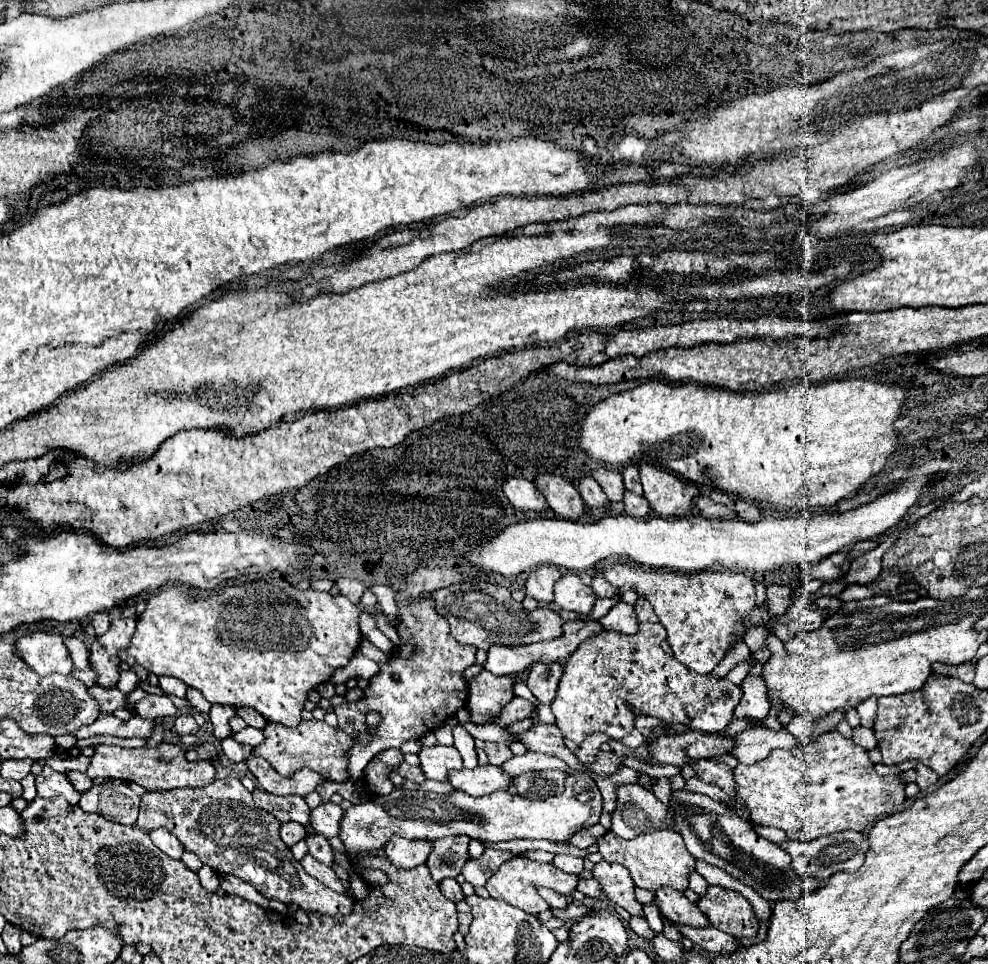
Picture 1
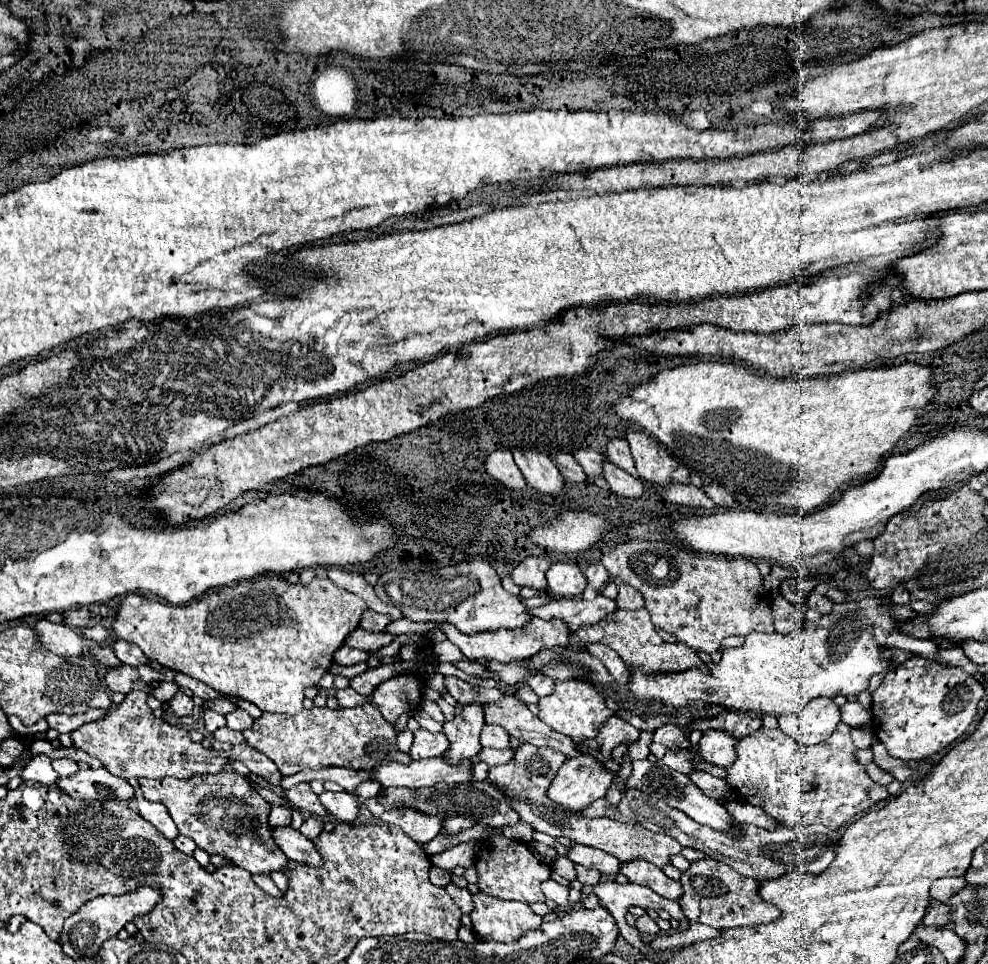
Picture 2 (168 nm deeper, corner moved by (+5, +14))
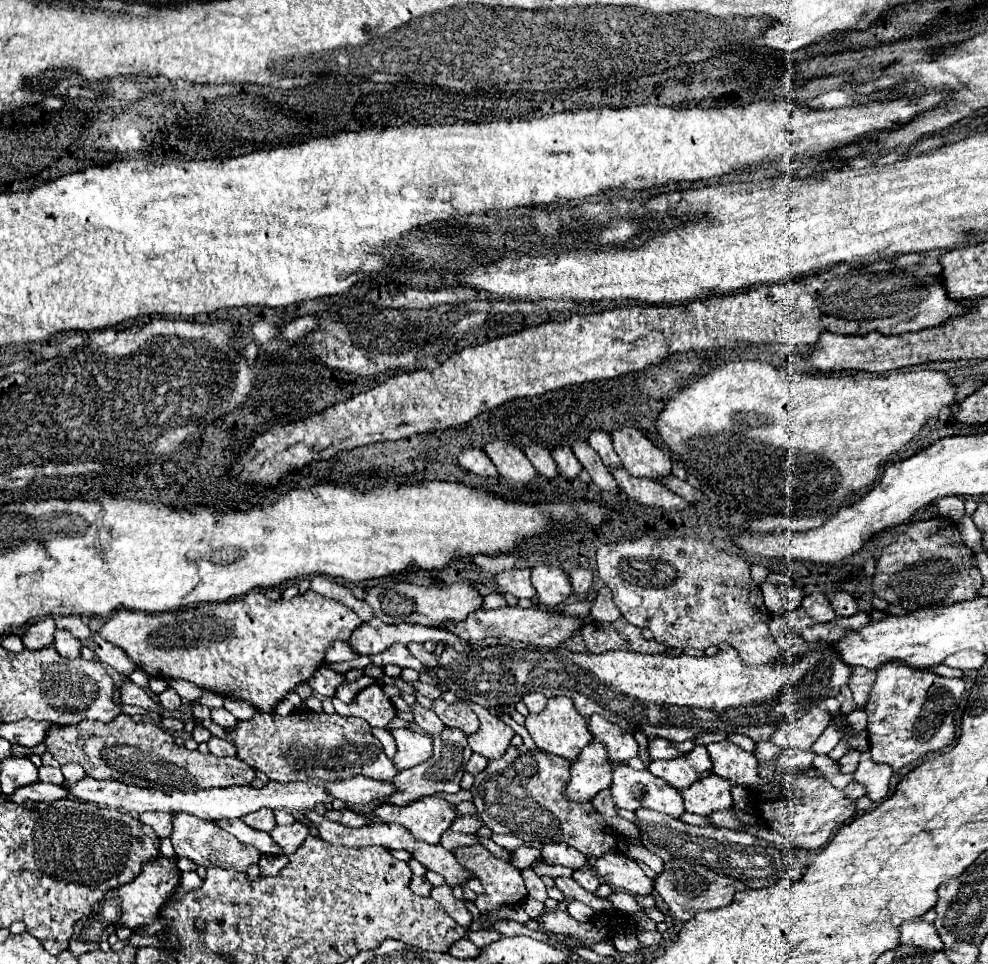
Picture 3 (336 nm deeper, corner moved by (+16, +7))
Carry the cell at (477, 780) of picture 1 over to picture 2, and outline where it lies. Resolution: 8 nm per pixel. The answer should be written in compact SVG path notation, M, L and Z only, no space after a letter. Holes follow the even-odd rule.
M443 757L411 761L409 765L387 763L375 769L373 779L383 787L433 787L435 783L467 783L473 779L473 763L469 759L449 765Z

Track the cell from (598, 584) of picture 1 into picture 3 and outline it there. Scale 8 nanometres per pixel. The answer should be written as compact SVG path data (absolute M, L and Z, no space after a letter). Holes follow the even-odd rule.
M572 570L568 576L576 594L584 594L592 584L592 570Z

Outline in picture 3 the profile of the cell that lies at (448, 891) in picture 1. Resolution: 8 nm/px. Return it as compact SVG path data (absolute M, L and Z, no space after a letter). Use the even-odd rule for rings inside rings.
M412 876L412 880L410 880L410 890L412 890L414 894L420 894L420 896L430 896L432 884L430 884L424 876Z

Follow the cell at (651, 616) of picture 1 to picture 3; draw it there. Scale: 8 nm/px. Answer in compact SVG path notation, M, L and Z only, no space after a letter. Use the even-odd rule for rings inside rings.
M602 586L602 588L598 590L598 596L596 596L594 604L592 604L590 614L592 614L592 618L598 620L598 622L614 622L614 620L620 618L620 610L618 610L616 604L612 602L612 592L610 592L606 586Z

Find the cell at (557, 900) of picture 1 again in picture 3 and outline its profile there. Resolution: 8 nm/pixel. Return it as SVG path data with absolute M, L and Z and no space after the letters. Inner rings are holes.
M526 868L522 870L522 876L526 880L526 888L528 888L528 896L538 900L538 902L544 902L548 896L546 896L546 886L544 882L540 880L540 876L532 870L532 868Z

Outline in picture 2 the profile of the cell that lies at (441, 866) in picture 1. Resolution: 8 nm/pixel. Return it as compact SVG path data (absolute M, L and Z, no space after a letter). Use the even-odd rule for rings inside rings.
M451 817L451 819L445 819L443 821L443 831L449 833L449 835L457 835L459 831L471 827L475 821L469 819L469 817Z

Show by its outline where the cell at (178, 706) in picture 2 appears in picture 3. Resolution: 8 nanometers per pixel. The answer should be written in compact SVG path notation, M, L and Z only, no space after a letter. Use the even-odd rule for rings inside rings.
M172 688L164 690L162 694L158 694L158 702L160 702L162 708L166 708L166 710L178 710L178 708L180 708L180 696L178 696Z

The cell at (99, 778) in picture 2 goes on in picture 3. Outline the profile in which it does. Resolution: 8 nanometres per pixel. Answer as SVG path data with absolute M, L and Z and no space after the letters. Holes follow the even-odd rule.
M34 782L34 784L28 784L24 788L18 788L10 796L4 796L4 800L24 804L24 802L54 802L54 800L60 800L64 796L68 796L68 790L64 790L62 786Z

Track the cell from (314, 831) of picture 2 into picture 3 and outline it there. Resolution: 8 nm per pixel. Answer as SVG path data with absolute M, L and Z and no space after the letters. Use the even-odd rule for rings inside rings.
M294 822L294 824L290 824L290 826L280 826L280 824L278 824L278 828L272 830L270 836L272 836L272 840L274 840L280 848L284 848L284 854L290 856L290 852L306 840L306 836L308 836L308 826L302 824L302 822Z

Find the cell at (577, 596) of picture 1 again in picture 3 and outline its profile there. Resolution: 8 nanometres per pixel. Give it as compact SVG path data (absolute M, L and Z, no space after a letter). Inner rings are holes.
M536 566L532 568L532 584L538 590L538 598L546 606L560 606L570 594L570 578L554 566Z

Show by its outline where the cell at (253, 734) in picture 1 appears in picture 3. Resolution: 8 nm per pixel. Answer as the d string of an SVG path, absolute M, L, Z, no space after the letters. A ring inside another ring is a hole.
M218 708L218 710L212 710L212 720L218 724L218 726L222 726L224 730L230 730L230 728L234 728L236 726L236 718L226 710L226 708Z

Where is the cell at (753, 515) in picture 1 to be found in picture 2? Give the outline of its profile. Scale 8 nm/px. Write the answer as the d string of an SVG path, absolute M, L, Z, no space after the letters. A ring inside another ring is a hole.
M707 485L707 487L703 487L703 489L705 489L705 493L715 501L717 507L721 507L721 509L731 509L731 507L733 507L735 499L733 499L727 491L723 491L723 489L715 487L715 485Z

